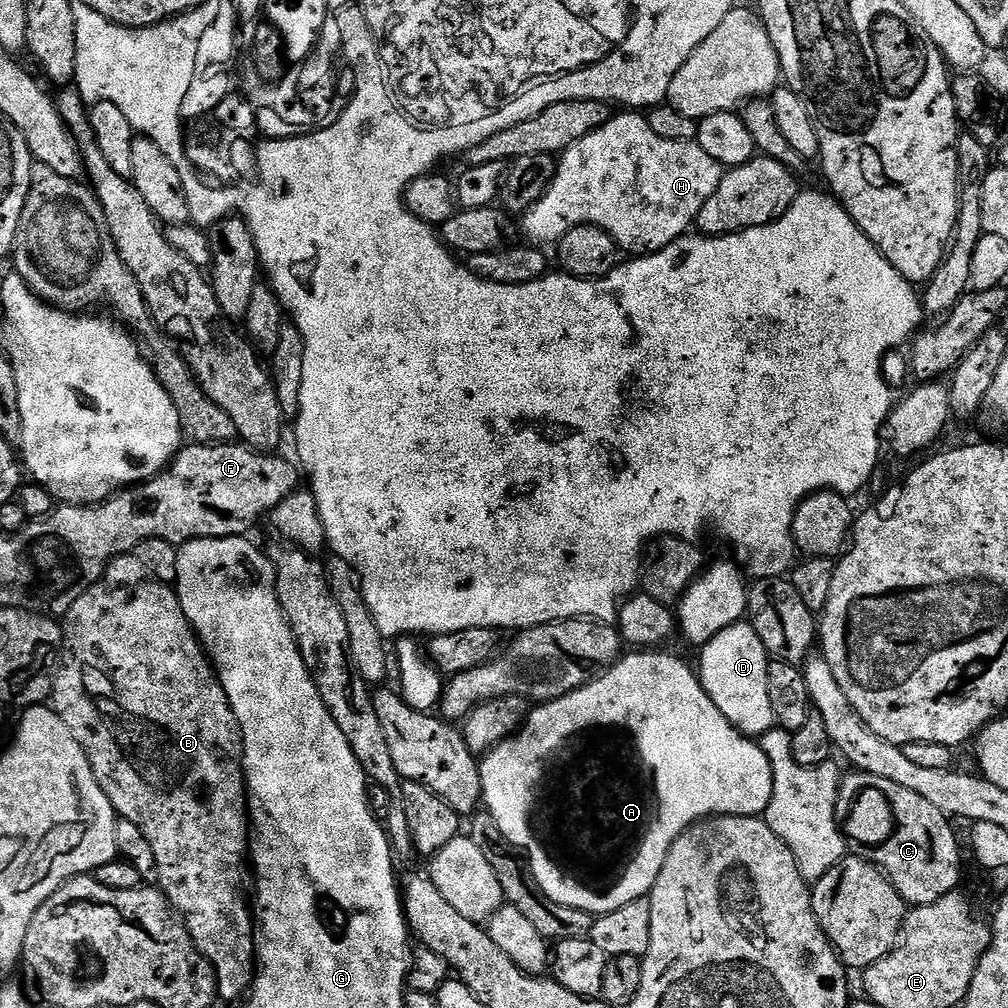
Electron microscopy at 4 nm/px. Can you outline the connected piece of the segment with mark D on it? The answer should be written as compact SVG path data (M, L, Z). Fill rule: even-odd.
M747 622L732 624L726 630L714 634L714 638L699 649L700 668L698 664L698 675L700 685L706 690L706 694L722 710L724 717L730 721L736 729L743 732L745 737L759 738L765 732L777 727L774 706L770 702L770 682L768 681L768 665L770 657L762 638Z

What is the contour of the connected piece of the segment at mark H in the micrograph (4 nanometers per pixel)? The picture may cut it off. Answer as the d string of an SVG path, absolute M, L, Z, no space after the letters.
M624 110L613 114L606 123L598 126L566 151L559 153L556 170L547 188L523 213L524 232L529 241L540 246L555 245L574 226L593 224L606 230L616 240L617 249L624 248L633 257L660 252L679 240L695 225L706 198L718 190L725 174L720 164L695 140L671 140L660 138L650 130L647 115L636 110Z

